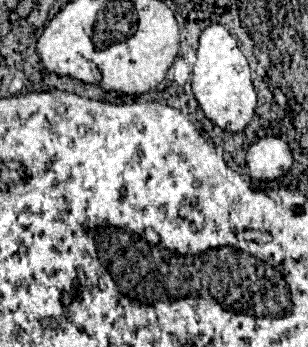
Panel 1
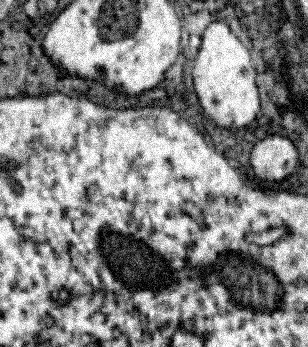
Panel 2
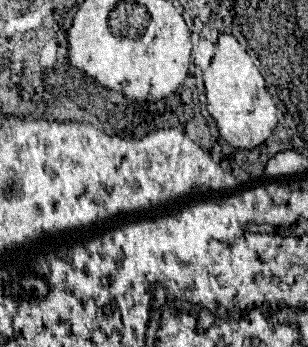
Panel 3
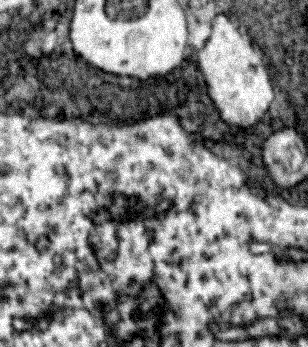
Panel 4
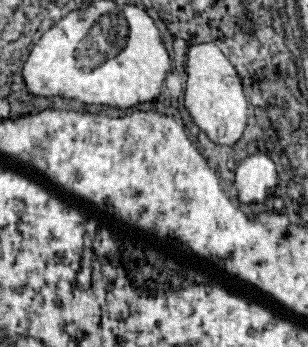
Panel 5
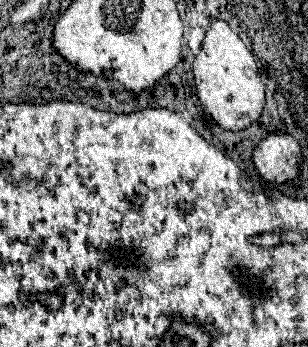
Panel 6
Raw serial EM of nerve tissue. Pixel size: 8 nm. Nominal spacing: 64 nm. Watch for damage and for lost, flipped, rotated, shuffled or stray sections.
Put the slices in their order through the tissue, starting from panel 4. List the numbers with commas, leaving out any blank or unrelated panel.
4, 3, 6, 2, 1, 5

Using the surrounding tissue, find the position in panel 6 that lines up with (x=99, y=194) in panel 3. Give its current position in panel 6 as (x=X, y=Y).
(x=89, y=168)

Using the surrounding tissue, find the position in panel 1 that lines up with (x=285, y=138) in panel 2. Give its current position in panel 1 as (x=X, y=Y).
(x=285, y=138)

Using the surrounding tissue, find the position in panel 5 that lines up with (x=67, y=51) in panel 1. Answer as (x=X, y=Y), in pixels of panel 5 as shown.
(x=59, y=69)

